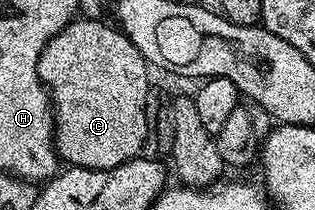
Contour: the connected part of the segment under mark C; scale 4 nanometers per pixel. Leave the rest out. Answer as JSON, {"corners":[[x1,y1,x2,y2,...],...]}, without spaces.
{"corners":[[98,18,71,20,68,26,64,26,64,30,60,30,47,42,38,59,38,78,50,93,51,105,56,109,58,155,67,165,75,168,115,168,134,157,141,157,148,134,145,98,152,89,151,69,140,50,132,46,124,33,102,22]]}

